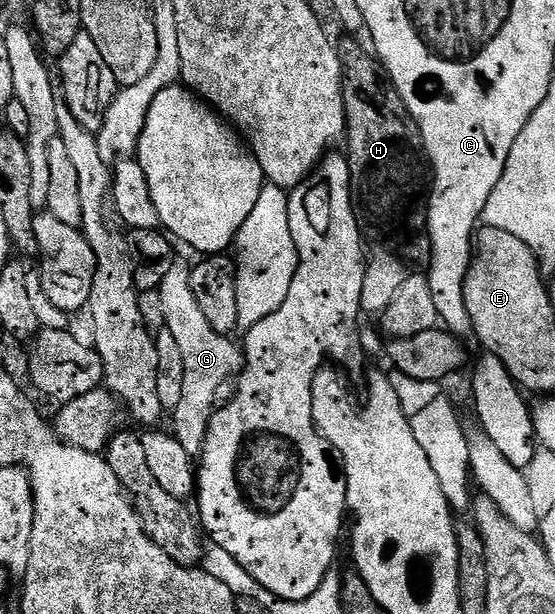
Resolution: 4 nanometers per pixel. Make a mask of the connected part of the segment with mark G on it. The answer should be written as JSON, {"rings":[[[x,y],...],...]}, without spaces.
{"rings":[[[182,261],[174,262],[157,291],[160,293],[161,303],[164,304],[166,330],[172,333],[172,337],[176,337],[180,344],[180,354],[184,356],[184,394],[180,396],[180,405],[176,405],[172,412],[172,431],[177,435],[180,445],[184,445],[184,450],[198,457],[205,449],[210,419],[219,402],[218,390],[229,381],[230,374],[232,379],[235,372],[243,366],[244,355],[239,344],[237,347],[233,343],[235,340],[231,336],[216,333],[216,329],[208,325],[200,305],[196,302],[196,296],[192,293],[190,267],[187,264],[182,264]]]}

